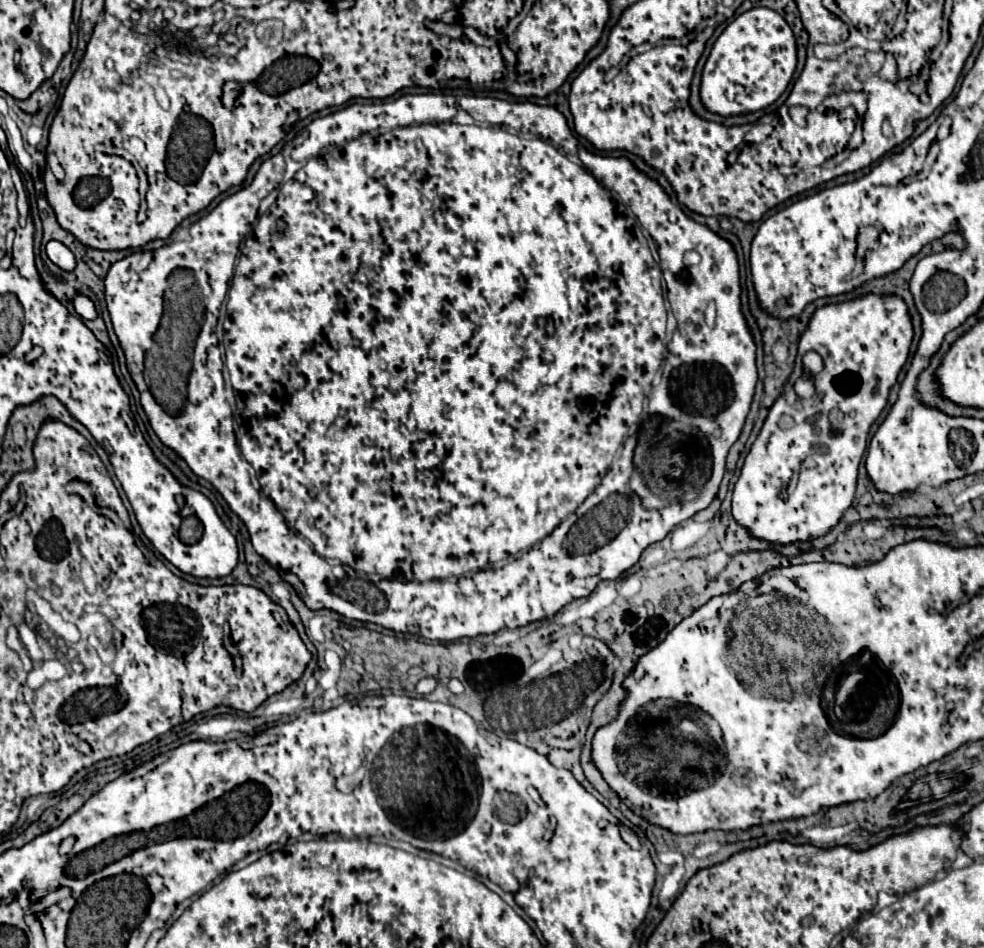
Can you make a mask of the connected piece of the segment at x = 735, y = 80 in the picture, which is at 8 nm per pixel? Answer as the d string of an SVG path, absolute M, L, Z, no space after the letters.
M754 7L736 17L716 39L702 73L702 103L724 117L752 113L774 103L796 69L796 39L788 23L768 7Z

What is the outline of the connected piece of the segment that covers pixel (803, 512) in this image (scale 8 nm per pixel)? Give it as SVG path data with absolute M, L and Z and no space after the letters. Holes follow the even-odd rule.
M866 295L856 301L826 305L814 313L808 331L800 339L798 355L816 351L824 359L824 371L814 379L816 393L824 395L818 405L818 419L806 423L806 403L794 393L794 379L802 375L802 365L796 365L784 395L772 405L734 485L732 515L754 539L786 547L796 541L822 537L840 523L852 507L858 465L866 449L870 425L882 413L890 387L908 359L912 335L908 307L894 295ZM832 411L842 413L840 423L830 421ZM782 415L790 415L794 425L782 429ZM808 457L814 459L816 467L804 471L802 463ZM794 475L798 475L798 483L788 495Z

